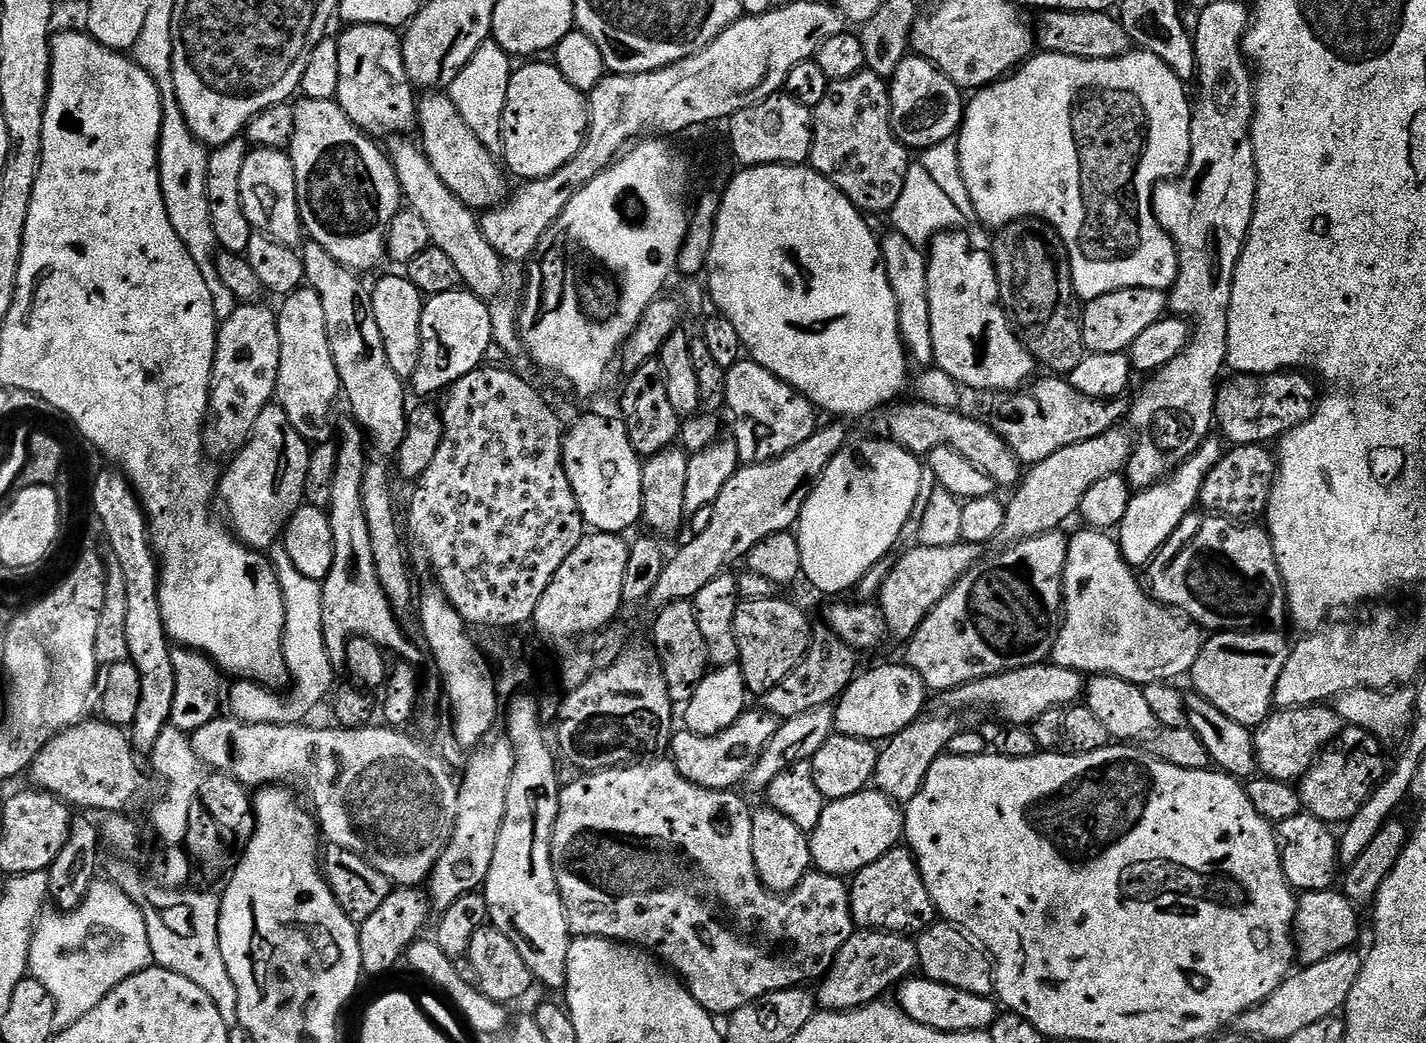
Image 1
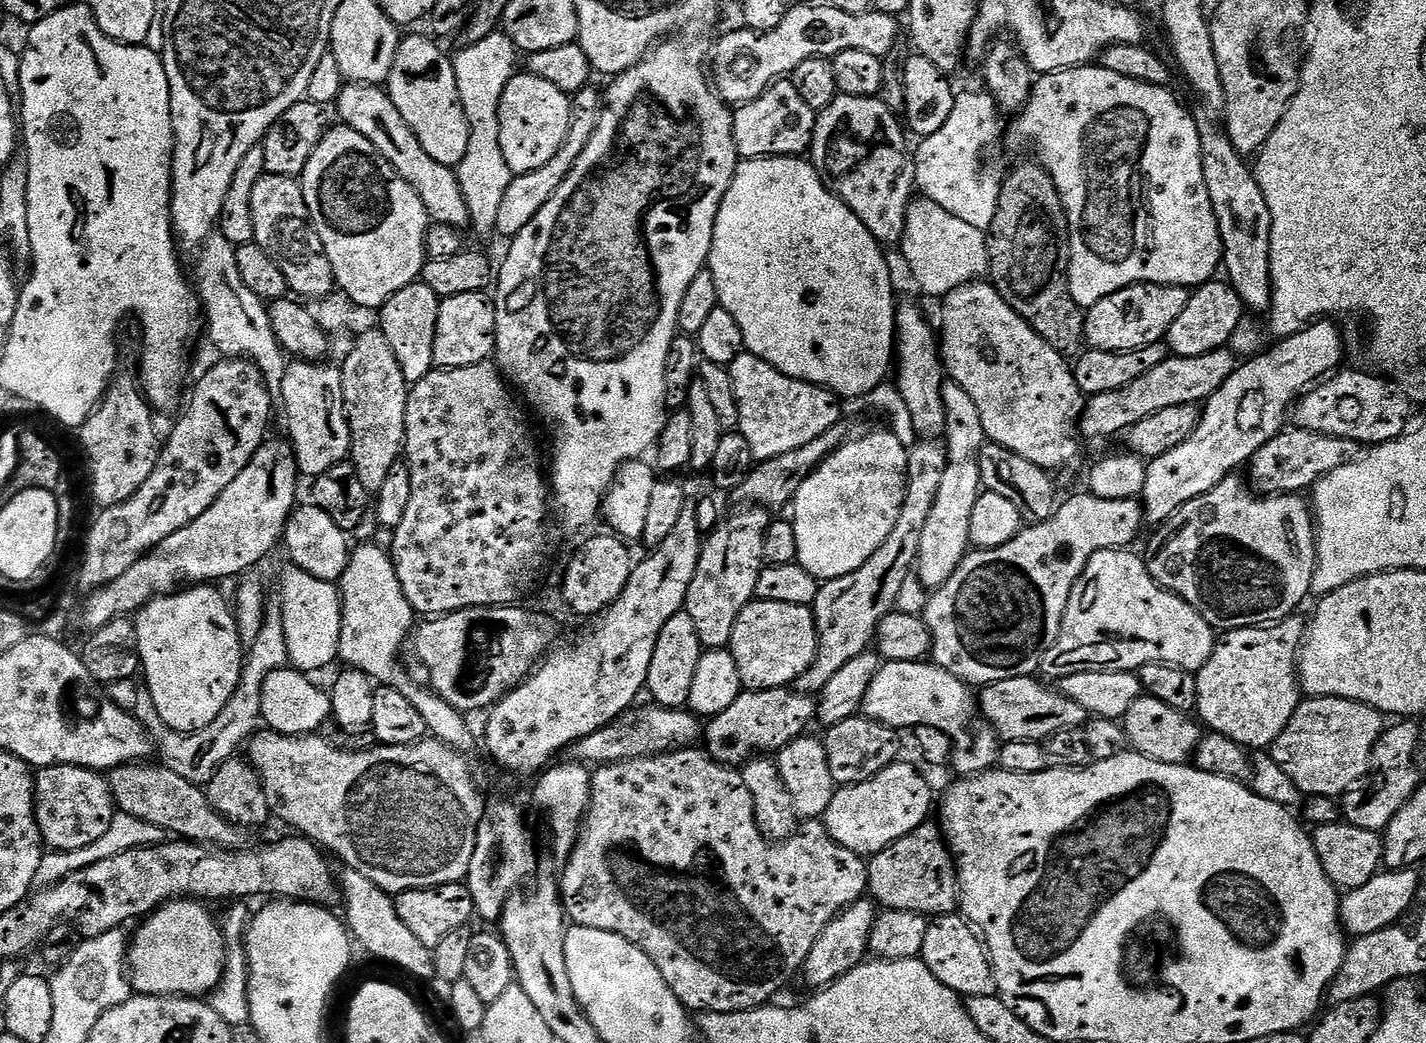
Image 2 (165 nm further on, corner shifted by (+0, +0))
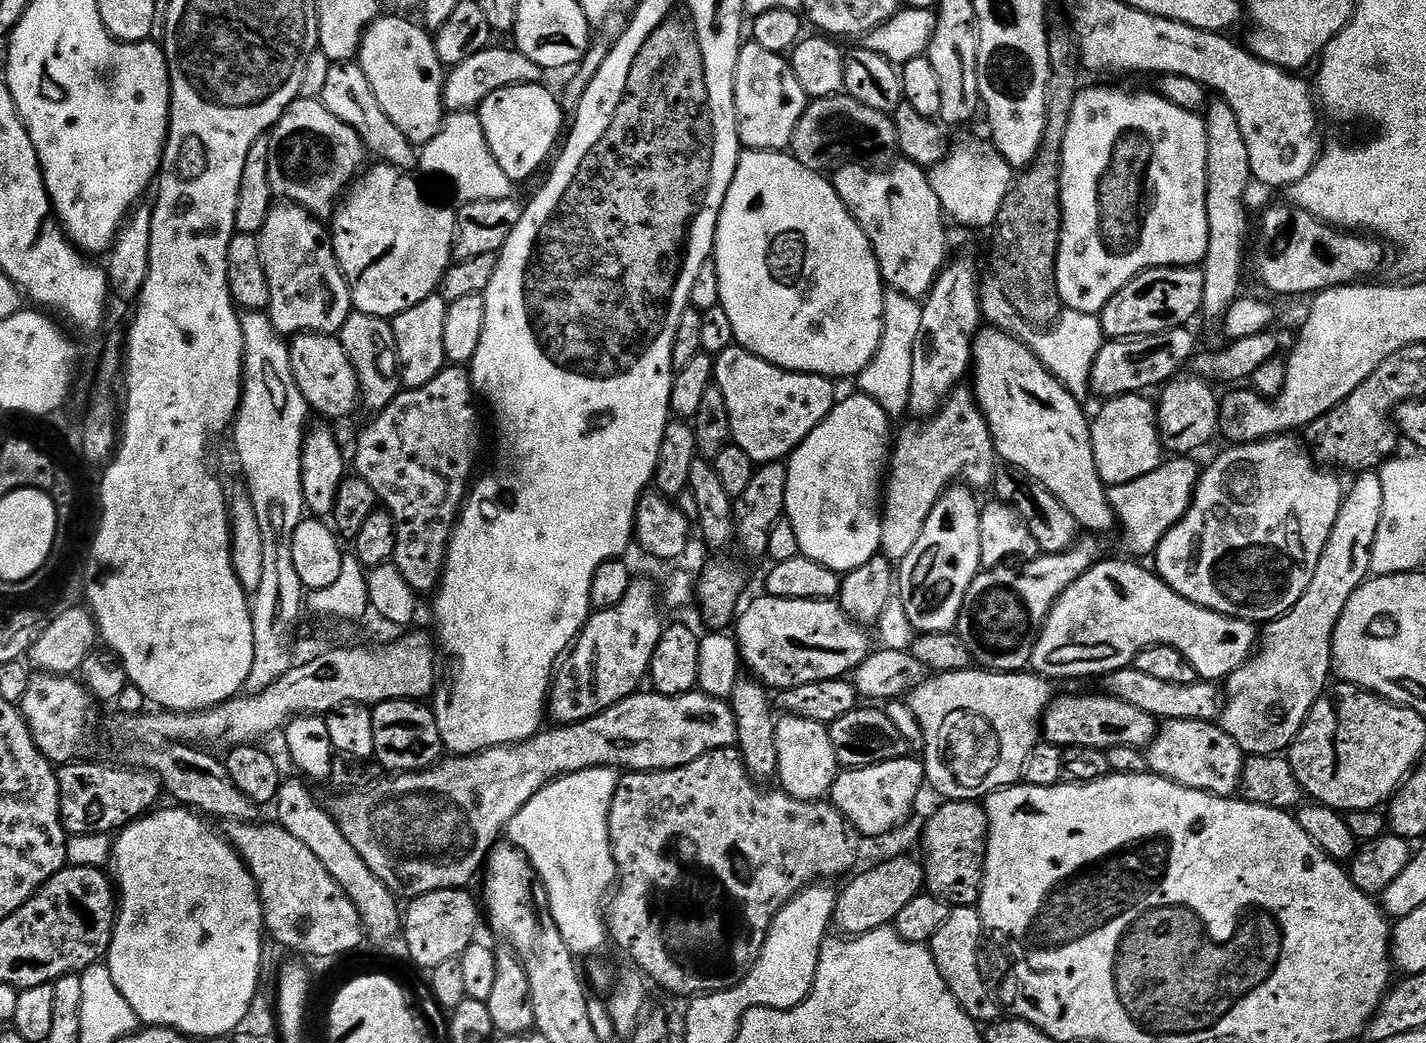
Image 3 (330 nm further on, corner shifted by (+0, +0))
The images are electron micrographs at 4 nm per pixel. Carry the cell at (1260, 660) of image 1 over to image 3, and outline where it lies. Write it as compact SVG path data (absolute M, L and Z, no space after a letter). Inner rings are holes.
M1361 471L1355 478L1357 480L1353 482L1352 489L1349 492L1347 489L1343 497L1334 530L1330 530L1330 538L1322 550L1322 558L1318 558L1318 566L1314 570L1314 578L1310 578L1310 586L1306 586L1306 594L1302 594L1302 598L1298 598L1295 606L1284 616L1263 625L1258 636L1258 647L1245 664L1228 675L1228 692L1226 688L1226 695L1222 700L1222 727L1226 734L1230 734L1230 738L1234 738L1234 742L1238 742L1240 751L1248 756L1287 753L1294 738L1302 730L1314 702L1329 687L1328 676L1330 678L1333 675L1332 635L1335 633L1336 623L1342 617L1346 602L1370 576L1374 534L1382 518L1382 484L1379 471Z

